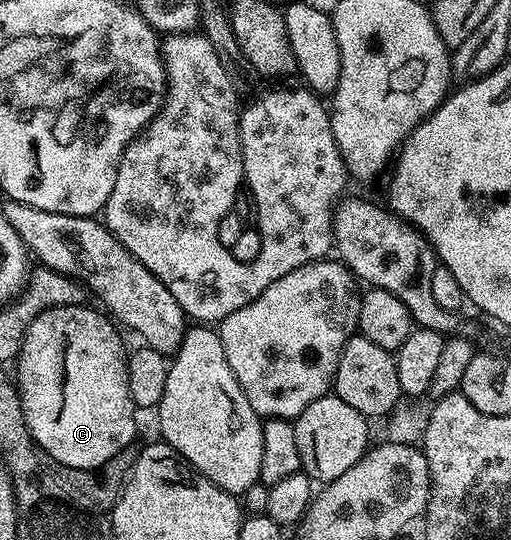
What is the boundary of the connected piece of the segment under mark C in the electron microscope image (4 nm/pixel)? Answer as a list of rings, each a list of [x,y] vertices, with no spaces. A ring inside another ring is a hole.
[[[91,305],[50,307],[48,311],[41,313],[31,322],[17,356],[17,364],[19,363],[19,379],[17,375],[19,400],[23,406],[29,433],[35,438],[35,446],[39,448],[40,452],[53,457],[61,465],[89,471],[103,469],[117,453],[121,453],[122,450],[130,448],[135,443],[133,441],[135,439],[135,414],[137,414],[137,408],[129,391],[129,373],[127,372],[129,360],[127,360],[127,347],[123,344],[122,337],[119,336],[118,329],[120,330],[120,328],[102,310],[99,311],[94,311]]]

